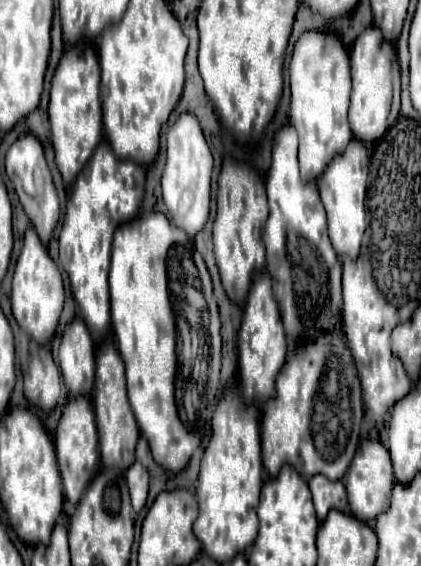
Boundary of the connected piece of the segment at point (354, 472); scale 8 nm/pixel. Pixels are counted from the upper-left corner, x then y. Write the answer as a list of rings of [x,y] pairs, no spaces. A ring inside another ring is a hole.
[[[364,439],[352,459],[350,469],[344,475],[344,483],[352,515],[362,521],[376,519],[382,513],[382,507],[386,507],[386,495],[390,495],[390,487],[394,485],[394,473],[388,449],[378,439]]]

